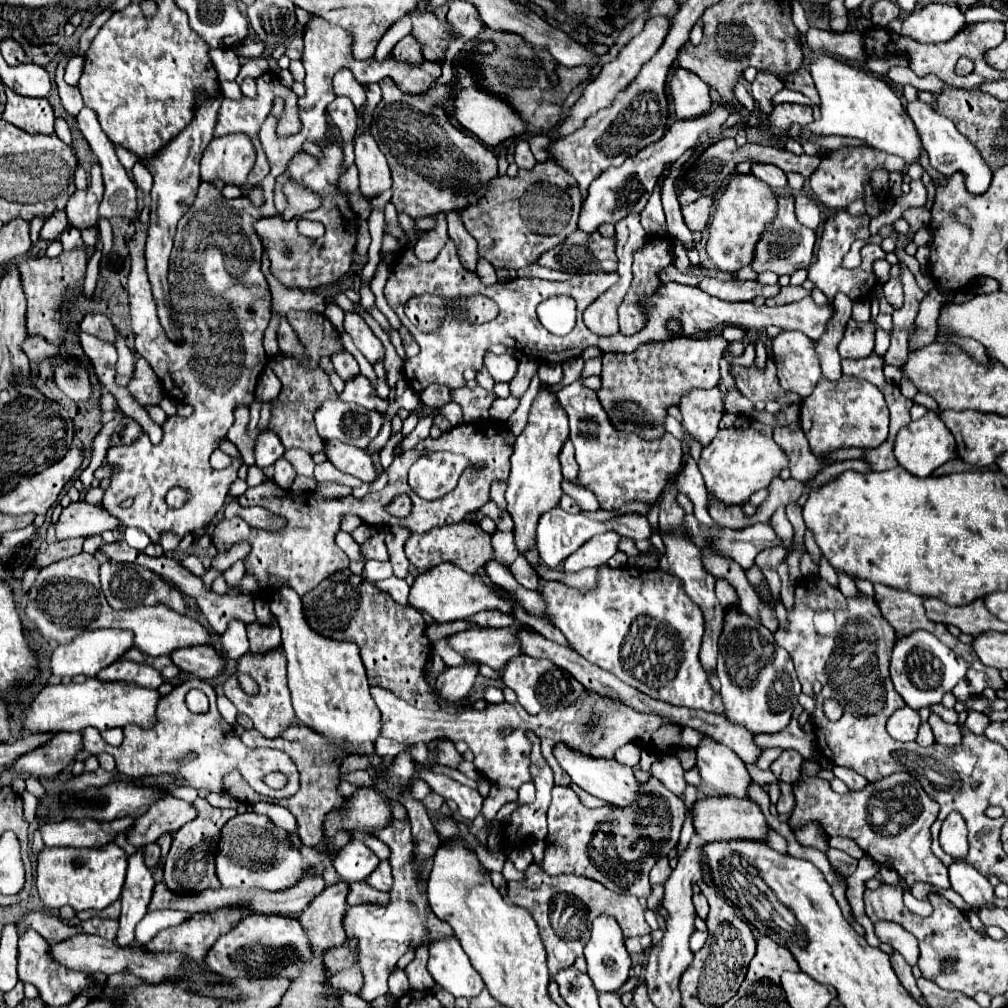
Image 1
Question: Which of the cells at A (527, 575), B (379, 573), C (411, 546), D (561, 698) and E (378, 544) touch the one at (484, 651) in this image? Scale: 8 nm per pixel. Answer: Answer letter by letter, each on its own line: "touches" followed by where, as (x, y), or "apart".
A: apart
B: apart
C: apart
D: touches (509, 660)
E: apart

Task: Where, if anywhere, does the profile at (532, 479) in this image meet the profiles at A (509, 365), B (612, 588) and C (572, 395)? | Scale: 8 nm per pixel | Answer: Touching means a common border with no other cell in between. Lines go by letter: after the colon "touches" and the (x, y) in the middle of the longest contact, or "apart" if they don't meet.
A: apart
B: apart
C: touches (565, 413)

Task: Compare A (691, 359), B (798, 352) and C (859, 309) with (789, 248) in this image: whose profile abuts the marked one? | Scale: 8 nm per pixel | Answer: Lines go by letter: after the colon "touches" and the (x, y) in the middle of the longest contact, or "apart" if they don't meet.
A: apart
B: apart
C: apart

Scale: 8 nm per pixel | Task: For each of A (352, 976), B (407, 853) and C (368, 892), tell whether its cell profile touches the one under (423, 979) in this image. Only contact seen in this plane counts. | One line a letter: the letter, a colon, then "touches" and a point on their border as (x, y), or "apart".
A: apart
B: touches (421, 946)
C: apart

